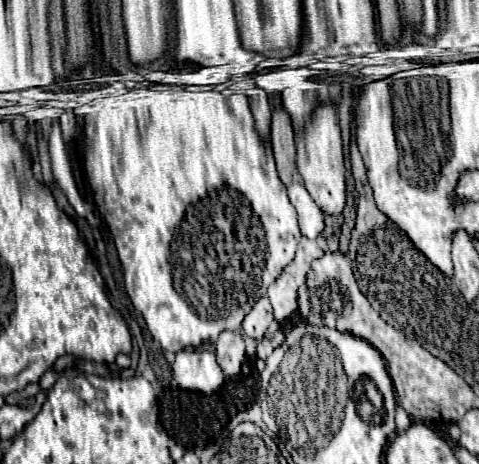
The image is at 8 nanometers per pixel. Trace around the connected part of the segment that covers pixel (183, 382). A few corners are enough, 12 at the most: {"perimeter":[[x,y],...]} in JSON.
{"perimeter":[[178,352],[172,376],[180,388],[212,394],[224,382],[216,354]]}

